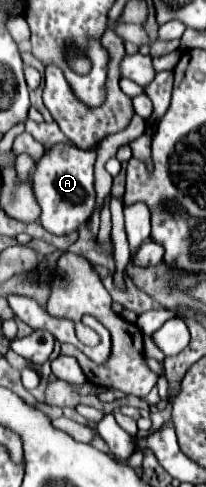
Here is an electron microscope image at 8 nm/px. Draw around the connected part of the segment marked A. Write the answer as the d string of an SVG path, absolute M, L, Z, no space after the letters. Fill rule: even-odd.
M56 143L42 159L36 163L30 183L34 189L34 197L40 205L40 223L52 235L70 235L78 231L96 209L96 193L94 193L94 161L96 147L80 149L72 143Z

